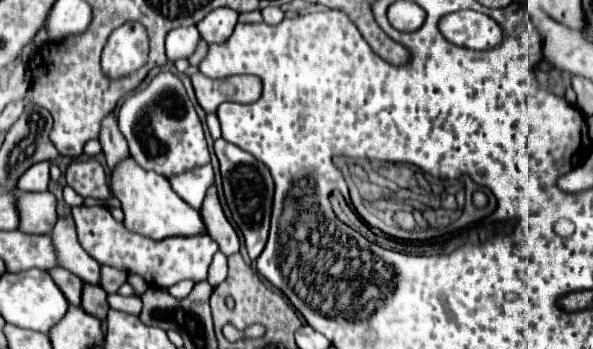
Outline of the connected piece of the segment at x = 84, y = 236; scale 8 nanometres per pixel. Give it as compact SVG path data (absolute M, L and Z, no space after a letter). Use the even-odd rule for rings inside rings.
M81 205L81 207L73 207L71 213L75 219L79 243L95 261L127 273L141 275L149 287L171 287L183 279L193 279L195 283L205 281L211 259L215 251L219 251L217 243L207 233L199 233L191 237L167 237L161 241L147 239L139 233L129 231L123 222L116 221L107 207Z

